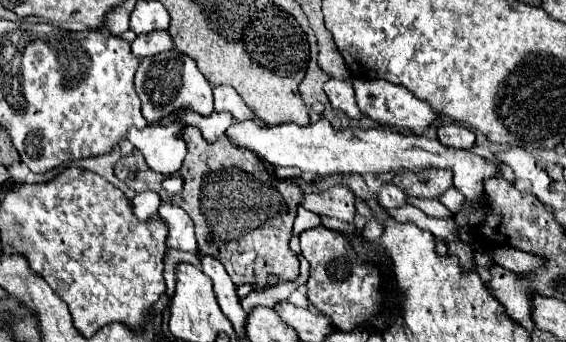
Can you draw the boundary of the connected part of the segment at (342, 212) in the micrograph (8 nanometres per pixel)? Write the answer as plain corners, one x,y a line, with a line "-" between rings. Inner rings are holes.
335,185
323,193
309,193
303,199
303,207
317,213
351,223
355,217
355,193
345,185

